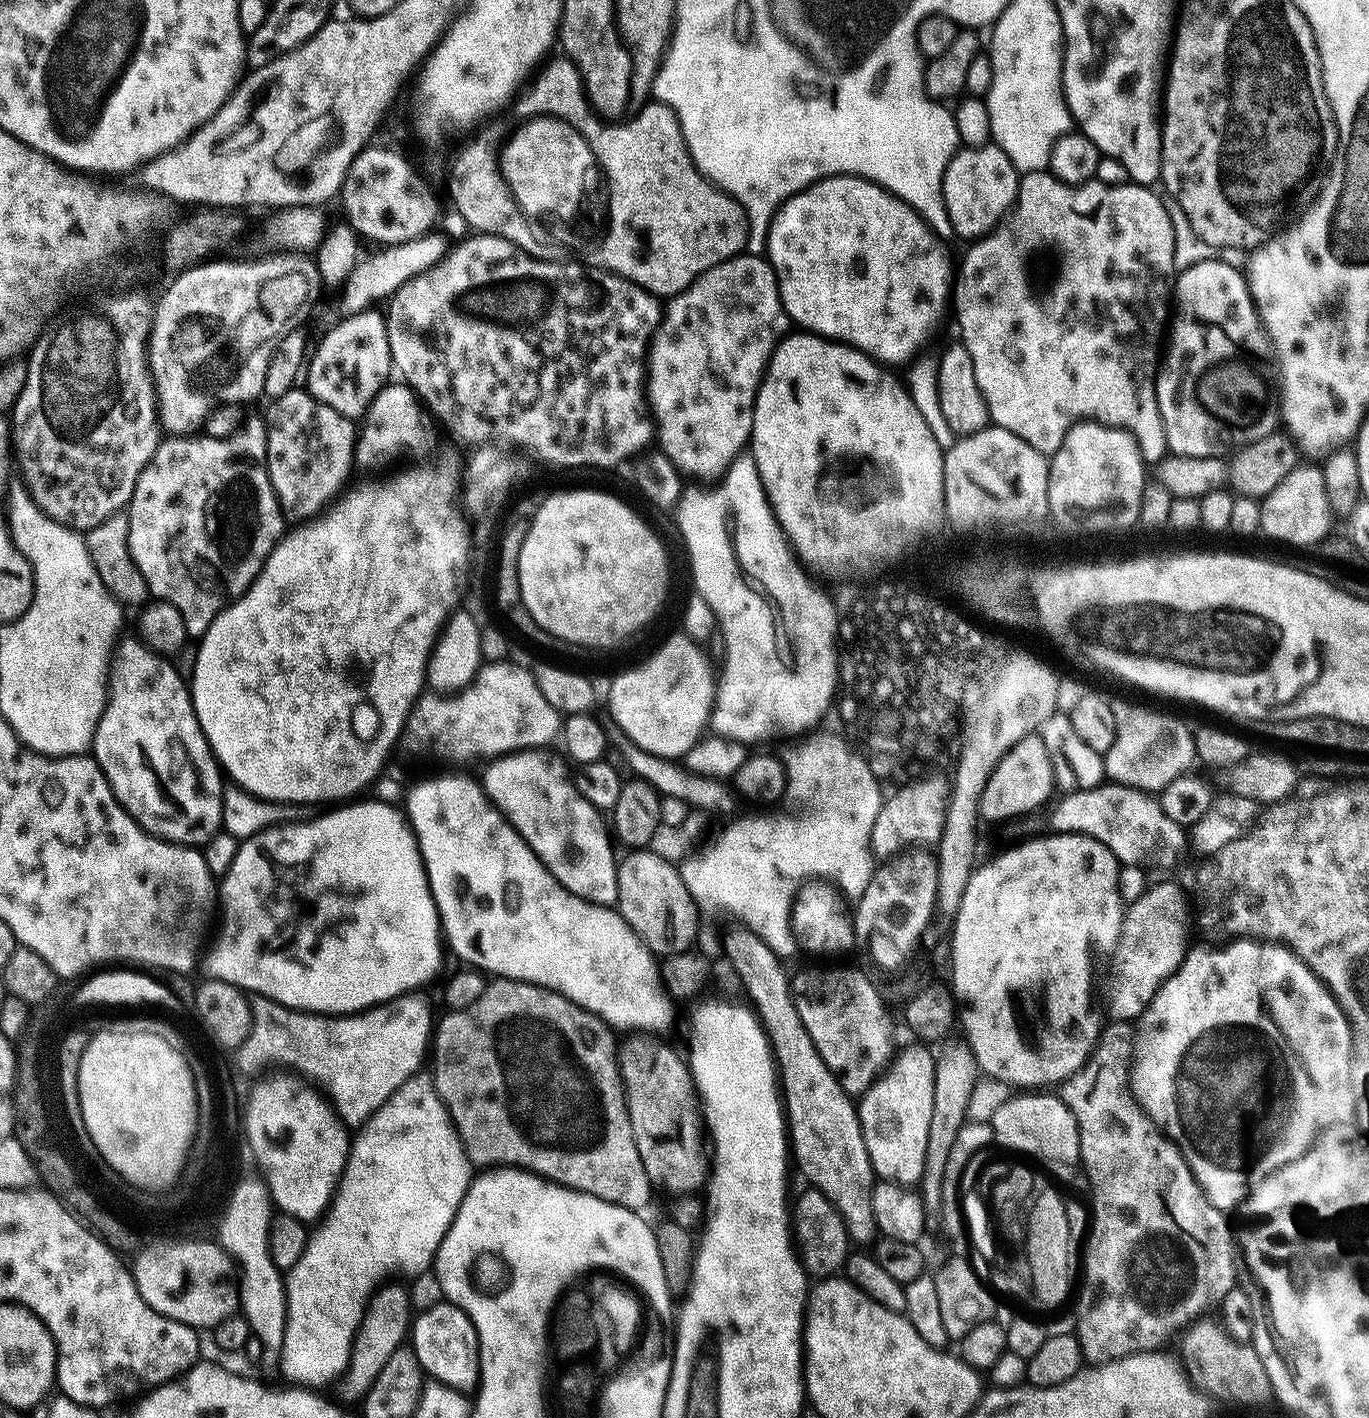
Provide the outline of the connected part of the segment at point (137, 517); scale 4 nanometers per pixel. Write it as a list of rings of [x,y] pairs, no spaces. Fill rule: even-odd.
[[[250,417],[233,436],[196,435],[200,434],[176,434],[173,440],[161,439],[126,505],[130,554],[138,570],[142,570],[142,578],[146,578],[148,591],[182,614],[182,622],[186,622],[192,638],[203,636],[216,615],[248,591],[286,532],[284,514],[268,477],[265,417]]]

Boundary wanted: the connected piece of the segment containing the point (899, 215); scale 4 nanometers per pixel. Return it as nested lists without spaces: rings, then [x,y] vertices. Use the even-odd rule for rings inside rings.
[[[828,176],[816,184],[803,188],[797,196],[792,196],[785,204],[776,209],[776,215],[768,225],[768,243],[766,245],[766,259],[776,271],[776,278],[780,282],[780,297],[784,309],[788,311],[789,321],[801,324],[801,329],[817,336],[823,336],[842,344],[851,344],[852,347],[868,353],[869,356],[885,365],[893,366],[899,360],[907,358],[908,354],[932,332],[936,324],[936,315],[940,308],[936,303],[939,300],[949,299],[950,276],[948,280],[948,256],[940,246],[927,222],[904,200],[893,196],[891,192],[875,184],[873,180],[864,180],[861,176]]]

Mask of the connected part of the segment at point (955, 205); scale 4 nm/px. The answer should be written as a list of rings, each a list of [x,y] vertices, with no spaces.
[[[989,142],[980,148],[961,147],[953,156],[944,171],[944,205],[952,223],[953,233],[958,237],[965,236],[968,242],[988,235],[1001,220],[1009,215],[1016,203],[1016,192],[1020,189],[1020,176],[1010,158],[995,142]]]

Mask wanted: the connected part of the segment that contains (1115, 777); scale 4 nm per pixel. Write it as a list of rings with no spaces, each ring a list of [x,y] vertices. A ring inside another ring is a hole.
[[[1118,698],[1112,700],[1114,710],[1114,746],[1103,753],[1104,775],[1113,784],[1124,784],[1139,792],[1159,794],[1174,778],[1185,775],[1197,759],[1196,738],[1193,729],[1187,728],[1180,720],[1143,708],[1140,704],[1127,704]]]

